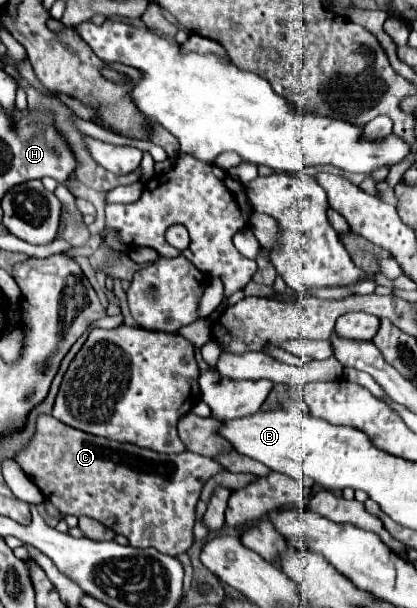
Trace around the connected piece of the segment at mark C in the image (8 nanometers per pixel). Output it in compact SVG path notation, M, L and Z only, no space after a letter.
M38 415L36 431L28 445L16 453L16 461L44 497L58 507L61 513L92 517L116 533L128 537L132 547L145 549L152 546L161 553L172 556L185 553L194 542L195 508L204 483L226 471L218 461L210 457L188 451L164 455L130 443L118 443L106 437L78 431L74 427L66 427L52 415Z

